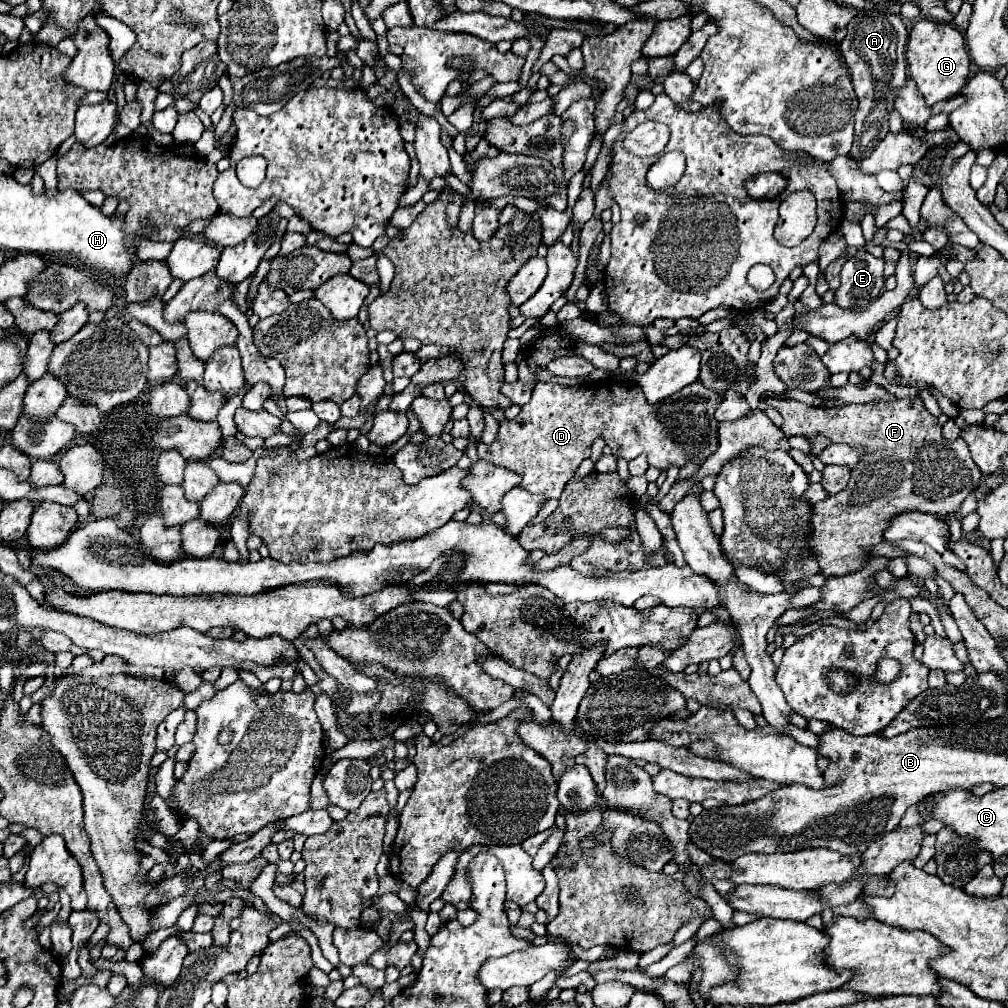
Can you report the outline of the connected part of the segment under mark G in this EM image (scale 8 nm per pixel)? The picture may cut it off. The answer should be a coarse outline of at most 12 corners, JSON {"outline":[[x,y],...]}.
{"outline":[[952,25],[910,31],[910,77],[926,105],[964,89],[970,57]]}

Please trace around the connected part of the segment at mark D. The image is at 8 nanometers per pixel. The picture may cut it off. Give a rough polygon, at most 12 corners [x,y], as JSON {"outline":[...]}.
{"outline":[[636,381],[536,383],[478,455],[558,499],[602,435],[614,457],[704,461],[724,393],[648,403]]}

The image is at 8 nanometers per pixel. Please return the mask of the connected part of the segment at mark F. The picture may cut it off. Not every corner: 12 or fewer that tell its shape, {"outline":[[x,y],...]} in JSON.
{"outline":[[920,397],[766,399],[786,435],[866,449],[812,507],[824,575],[862,569],[910,509],[962,519],[982,471]]}

